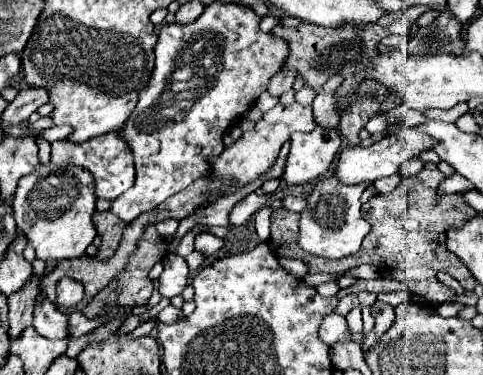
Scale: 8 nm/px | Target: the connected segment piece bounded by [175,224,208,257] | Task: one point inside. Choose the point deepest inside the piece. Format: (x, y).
(185, 247)

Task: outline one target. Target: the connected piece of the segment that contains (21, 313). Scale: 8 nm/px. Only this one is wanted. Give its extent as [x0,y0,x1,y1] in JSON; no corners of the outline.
[8,275,40,341]

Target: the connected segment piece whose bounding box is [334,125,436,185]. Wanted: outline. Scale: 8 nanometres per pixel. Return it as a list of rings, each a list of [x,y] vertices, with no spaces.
[[[398,127],[394,133],[384,133],[384,139],[374,143],[372,147],[346,147],[340,153],[340,161],[336,165],[336,177],[340,177],[340,181],[344,181],[346,185],[354,185],[360,181],[376,181],[378,177],[388,177],[394,175],[402,163],[406,163],[412,157],[418,157],[422,151],[432,149],[436,145],[436,139],[428,137],[426,133],[412,129],[412,127]]]

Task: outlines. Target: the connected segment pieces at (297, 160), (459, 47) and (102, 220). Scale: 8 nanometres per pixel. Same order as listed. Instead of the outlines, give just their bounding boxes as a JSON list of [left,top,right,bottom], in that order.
[[282,127,342,185],[408,10,464,55],[94,211,126,261]]

